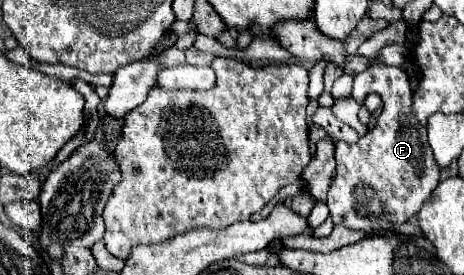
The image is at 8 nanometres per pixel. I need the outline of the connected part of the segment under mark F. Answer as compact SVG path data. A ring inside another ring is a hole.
M377 64L363 74L357 74L353 82L353 98L359 100L369 92L381 96L383 110L377 118L375 128L369 130L355 144L345 144L345 142L335 144L337 168L327 192L327 206L331 210L331 218L335 224L341 224L351 230L367 230L373 234L383 234L391 230L391 224L403 224L411 216L417 216L421 204L425 204L425 200L437 186L441 170L437 168L437 164L433 164L433 150L427 144L427 128L421 126L413 114L413 102L411 102L413 90L407 72L397 66Z

